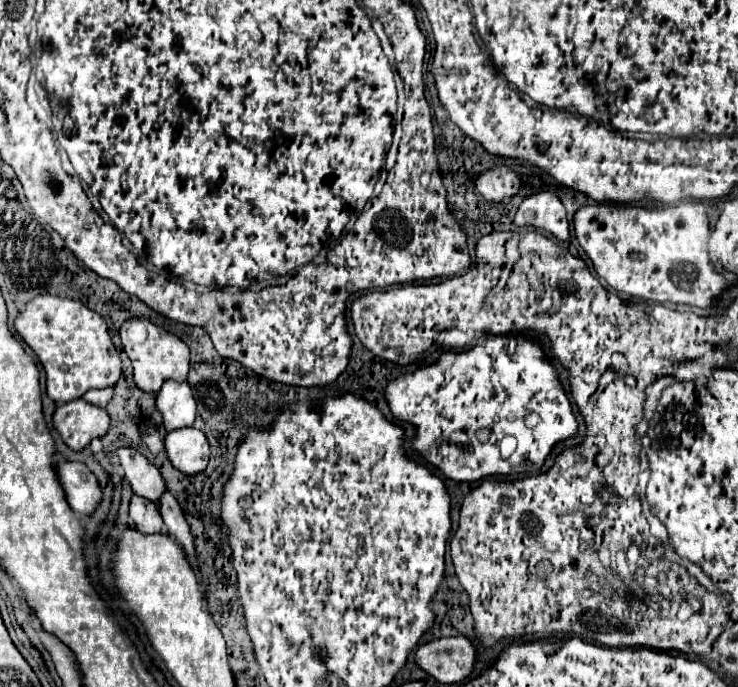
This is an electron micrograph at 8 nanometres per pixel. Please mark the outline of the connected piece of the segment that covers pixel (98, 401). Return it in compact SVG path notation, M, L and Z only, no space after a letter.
M106 387L106 389L94 389L94 391L86 393L82 399L92 403L92 405L96 405L96 407L106 407L108 401L112 399L112 395L114 395L114 389Z

